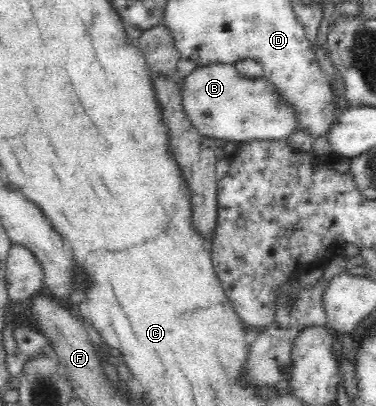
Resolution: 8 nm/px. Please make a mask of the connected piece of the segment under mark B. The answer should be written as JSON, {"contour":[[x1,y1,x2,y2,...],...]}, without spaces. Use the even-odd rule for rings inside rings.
{"contour":[[215,62,198,66,181,79,181,82,183,111,193,127,205,137,225,142,286,140,289,135,297,131,296,113,284,101,278,99,273,84,264,77,251,79,239,75,235,64]]}

